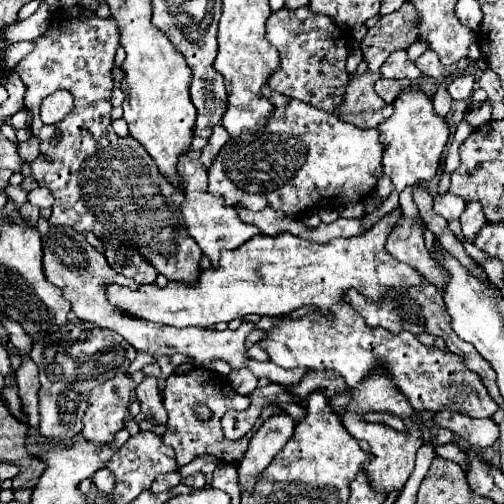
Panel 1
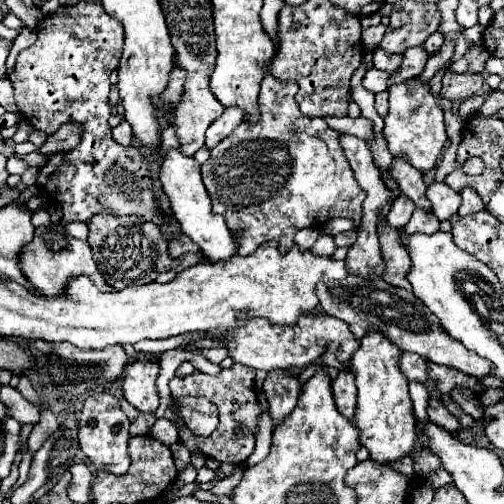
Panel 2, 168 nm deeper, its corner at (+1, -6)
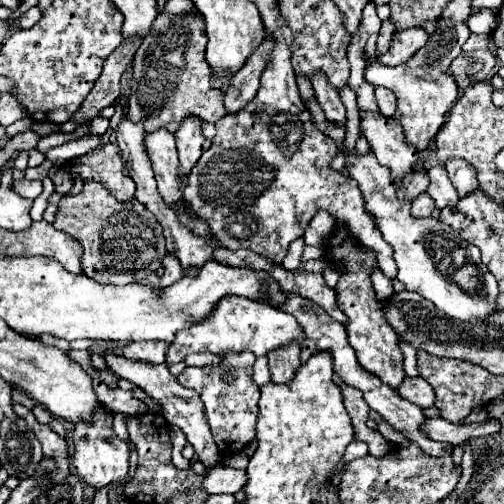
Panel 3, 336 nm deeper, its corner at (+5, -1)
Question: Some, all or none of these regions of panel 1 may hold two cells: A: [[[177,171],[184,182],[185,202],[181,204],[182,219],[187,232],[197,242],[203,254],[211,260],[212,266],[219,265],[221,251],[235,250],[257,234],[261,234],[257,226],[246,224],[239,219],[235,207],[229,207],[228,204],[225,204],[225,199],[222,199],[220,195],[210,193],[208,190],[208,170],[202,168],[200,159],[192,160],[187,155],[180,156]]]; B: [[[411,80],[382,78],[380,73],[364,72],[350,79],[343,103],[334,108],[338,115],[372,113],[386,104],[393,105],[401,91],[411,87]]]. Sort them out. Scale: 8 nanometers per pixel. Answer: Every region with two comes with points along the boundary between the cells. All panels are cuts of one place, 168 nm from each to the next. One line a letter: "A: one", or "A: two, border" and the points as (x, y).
A: one
B: two, border (381, 78), (373, 85), (373, 89), (386, 103)

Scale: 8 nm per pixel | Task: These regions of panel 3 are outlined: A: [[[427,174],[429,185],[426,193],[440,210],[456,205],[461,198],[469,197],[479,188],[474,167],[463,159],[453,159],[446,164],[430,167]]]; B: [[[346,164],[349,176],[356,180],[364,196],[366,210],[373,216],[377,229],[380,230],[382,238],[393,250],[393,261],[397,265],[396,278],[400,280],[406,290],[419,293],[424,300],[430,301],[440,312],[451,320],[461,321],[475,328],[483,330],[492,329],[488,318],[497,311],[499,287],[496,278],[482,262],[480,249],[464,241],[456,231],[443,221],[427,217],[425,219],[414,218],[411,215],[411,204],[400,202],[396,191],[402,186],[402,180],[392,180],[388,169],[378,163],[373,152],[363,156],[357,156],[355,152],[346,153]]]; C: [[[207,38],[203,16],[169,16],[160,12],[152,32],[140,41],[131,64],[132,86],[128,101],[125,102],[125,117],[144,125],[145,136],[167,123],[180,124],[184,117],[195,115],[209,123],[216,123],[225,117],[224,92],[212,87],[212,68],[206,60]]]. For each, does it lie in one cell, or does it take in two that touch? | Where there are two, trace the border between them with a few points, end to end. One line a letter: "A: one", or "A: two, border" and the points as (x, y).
A: two, border (443, 164), (444, 170), (460, 198)
B: one
C: one

